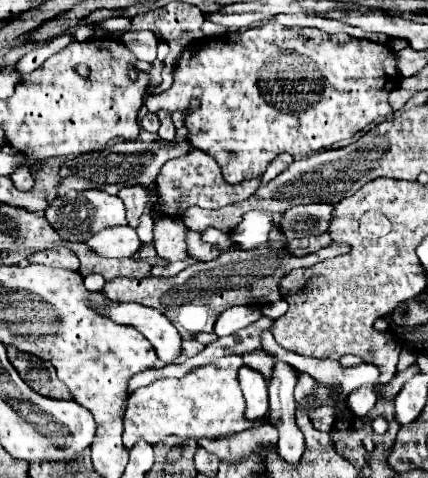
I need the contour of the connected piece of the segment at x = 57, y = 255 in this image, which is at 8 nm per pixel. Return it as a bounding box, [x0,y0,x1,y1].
[29,246,79,270]

